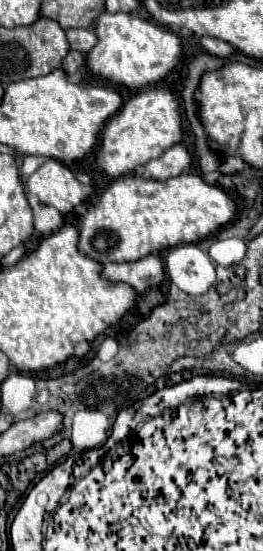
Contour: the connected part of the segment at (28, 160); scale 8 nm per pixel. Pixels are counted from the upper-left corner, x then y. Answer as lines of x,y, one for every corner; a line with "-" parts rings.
32,155
22,157
22,163
20,163
20,179
22,179
22,183
26,183
26,177
30,177
47,160
48,158
32,157

